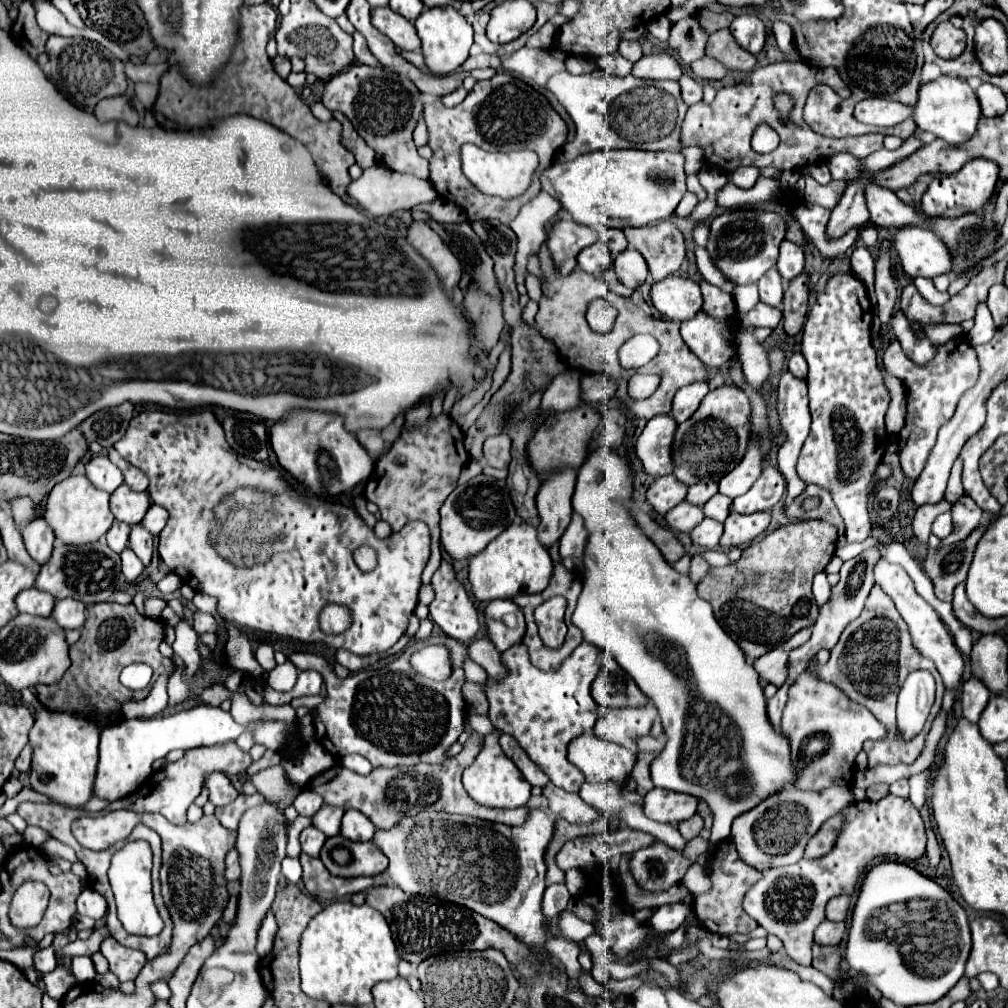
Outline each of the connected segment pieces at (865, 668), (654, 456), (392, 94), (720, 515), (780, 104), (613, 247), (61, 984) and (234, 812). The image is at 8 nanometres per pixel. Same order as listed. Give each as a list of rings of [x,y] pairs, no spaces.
[[[876,584],[866,600],[866,608],[862,610],[862,614],[846,626],[838,644],[832,648],[832,656],[830,656],[828,664],[824,664],[824,666],[816,664],[816,672],[824,682],[832,682],[840,690],[844,690],[850,700],[864,704],[886,726],[886,738],[870,740],[864,744],[864,750],[870,760],[870,768],[874,768],[878,764],[898,764],[898,762],[912,764],[918,758],[918,754],[922,752],[924,744],[906,744],[896,728],[898,690],[904,684],[906,676],[912,670],[920,670],[920,668],[930,670],[938,684],[938,694],[936,694],[936,702],[932,706],[932,714],[928,716],[928,720],[924,724],[924,738],[926,738],[932,720],[940,712],[944,684],[942,684],[942,678],[940,678],[934,662],[920,656],[920,652],[912,646],[906,622],[900,618],[898,610],[896,610],[894,602],[888,598],[888,594],[884,594],[884,590]]]
[[[658,414],[648,420],[644,432],[638,436],[636,454],[642,460],[646,472],[654,478],[672,474],[672,440],[676,432],[676,420],[670,414]]]
[[[352,64],[348,70],[330,78],[322,92],[322,104],[328,110],[344,112],[358,134],[368,146],[376,150],[378,164],[384,164],[396,172],[428,178],[428,160],[416,152],[412,130],[422,114],[420,92],[408,78],[400,78],[386,68],[370,68],[364,64]]]
[[[716,494],[712,496],[706,504],[704,504],[704,516],[706,518],[714,518],[718,522],[724,522],[730,514],[730,508],[732,508],[732,498],[728,496],[722,496],[722,494]]]
[[[780,94],[780,96],[776,96],[776,108],[780,110],[780,114],[782,114],[782,120],[786,120],[786,116],[790,116],[790,110],[792,110],[792,106],[794,106],[794,102],[786,96],[786,94]]]
[[[598,226],[598,234],[600,234],[600,242],[604,242],[610,250],[612,256],[620,254],[622,250],[628,248],[628,242],[624,238],[624,232],[618,230],[618,228],[604,228],[604,226]]]
[[[60,966],[56,970],[44,974],[42,976],[42,982],[46,986],[46,994],[50,998],[54,998],[54,1000],[62,1000],[64,994],[76,984],[72,972],[68,968],[60,968]]]
[[[238,794],[238,798],[234,802],[230,802],[228,806],[220,806],[216,808],[216,818],[220,818],[222,826],[226,826],[228,830],[236,830],[238,828],[238,822],[240,822],[240,816],[252,808],[252,806],[258,806],[264,802],[264,796],[262,794],[252,794],[252,796],[246,796],[246,794]]]

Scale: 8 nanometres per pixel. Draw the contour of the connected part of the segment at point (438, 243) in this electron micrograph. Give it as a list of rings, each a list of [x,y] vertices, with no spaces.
[[[426,222],[410,224],[408,242],[412,242],[412,246],[416,246],[416,250],[420,250],[424,258],[428,258],[428,262],[432,262],[432,268],[440,274],[444,282],[444,290],[452,294],[456,282],[462,276],[462,268],[458,258],[450,252],[448,244],[444,244],[444,240]]]

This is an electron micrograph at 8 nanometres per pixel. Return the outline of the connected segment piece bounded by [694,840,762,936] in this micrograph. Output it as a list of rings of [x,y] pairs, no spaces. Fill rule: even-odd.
[[[724,840],[716,848],[716,854],[714,854],[714,860],[710,864],[708,874],[712,878],[712,890],[708,894],[694,898],[694,912],[698,912],[698,918],[704,924],[704,928],[710,932],[714,930],[720,936],[750,934],[758,926],[758,922],[744,912],[742,898],[762,878],[762,874],[756,868],[752,868],[740,860],[740,856],[736,854],[736,848],[732,846],[732,840]]]

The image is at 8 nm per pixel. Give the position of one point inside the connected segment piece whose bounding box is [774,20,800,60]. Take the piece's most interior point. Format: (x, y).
(783, 32)

